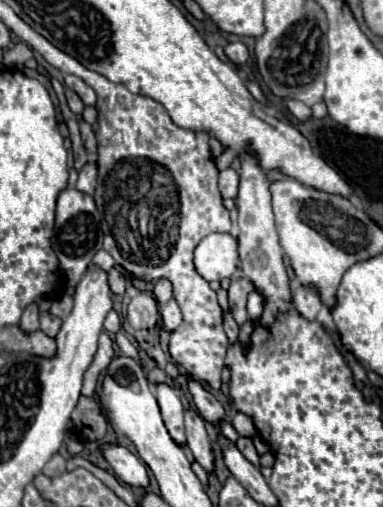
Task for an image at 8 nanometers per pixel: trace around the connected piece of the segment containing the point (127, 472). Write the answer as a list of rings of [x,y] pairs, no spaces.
[[[101,445],[105,459],[111,463],[115,475],[119,481],[131,485],[131,487],[147,487],[149,485],[149,475],[145,463],[127,451],[121,445]]]

